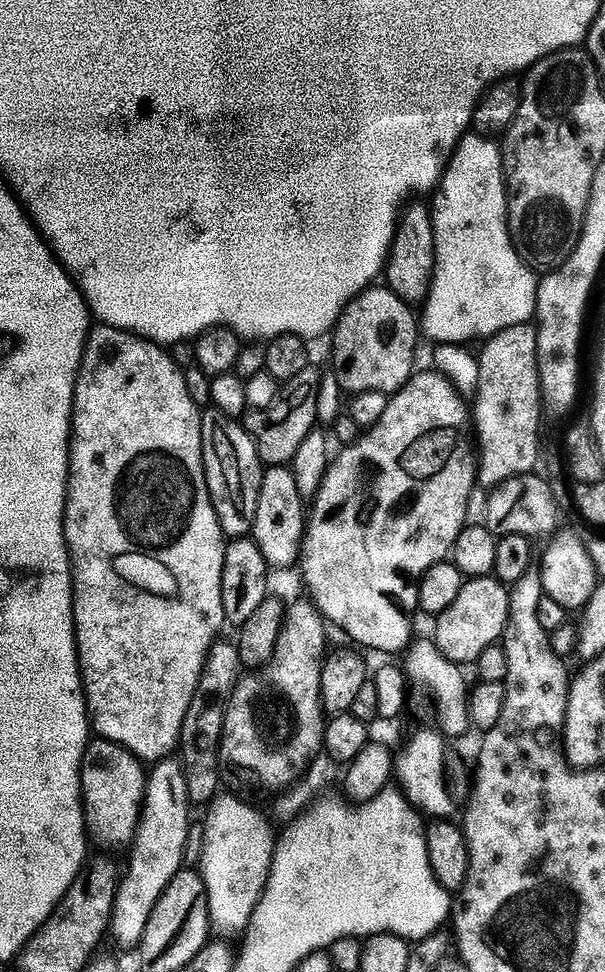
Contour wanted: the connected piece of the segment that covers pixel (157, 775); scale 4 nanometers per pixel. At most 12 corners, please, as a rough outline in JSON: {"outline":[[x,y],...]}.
{"outline":[[184,768],[147,777],[147,800],[110,929],[139,949],[182,871],[190,827]]}

